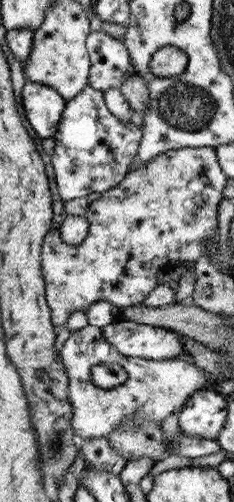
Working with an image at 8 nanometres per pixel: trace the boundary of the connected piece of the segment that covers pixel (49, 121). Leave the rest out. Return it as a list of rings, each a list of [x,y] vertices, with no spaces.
[[[31,81],[22,86],[20,96],[29,128],[33,129],[40,139],[52,137],[66,100],[53,88]]]

